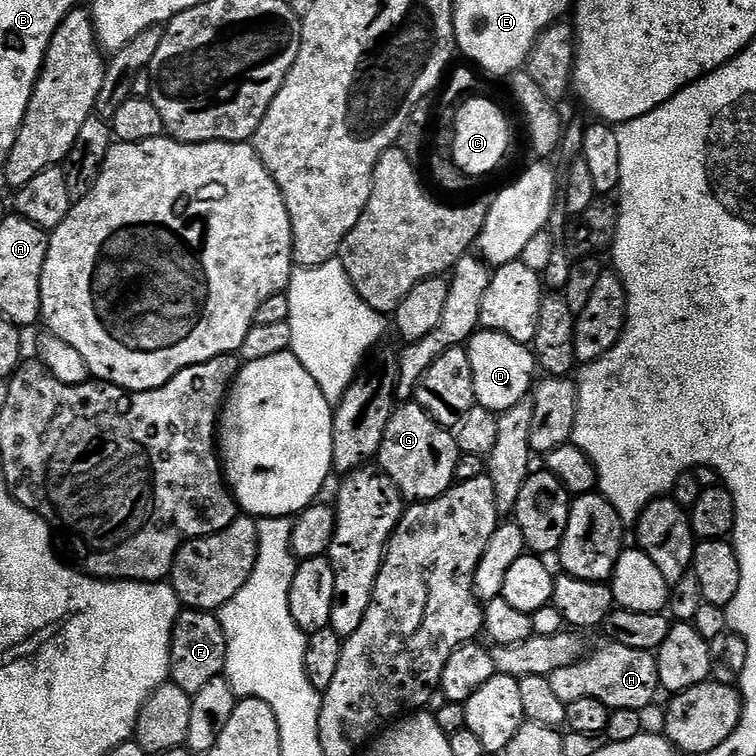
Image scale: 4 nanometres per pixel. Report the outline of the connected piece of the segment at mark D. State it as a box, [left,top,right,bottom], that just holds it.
[466,330,538,414]

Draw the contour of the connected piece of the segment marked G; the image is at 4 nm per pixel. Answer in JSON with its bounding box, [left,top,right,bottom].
[378,402,460,502]

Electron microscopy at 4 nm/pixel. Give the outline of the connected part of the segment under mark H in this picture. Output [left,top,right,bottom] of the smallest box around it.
[550,642,660,710]

